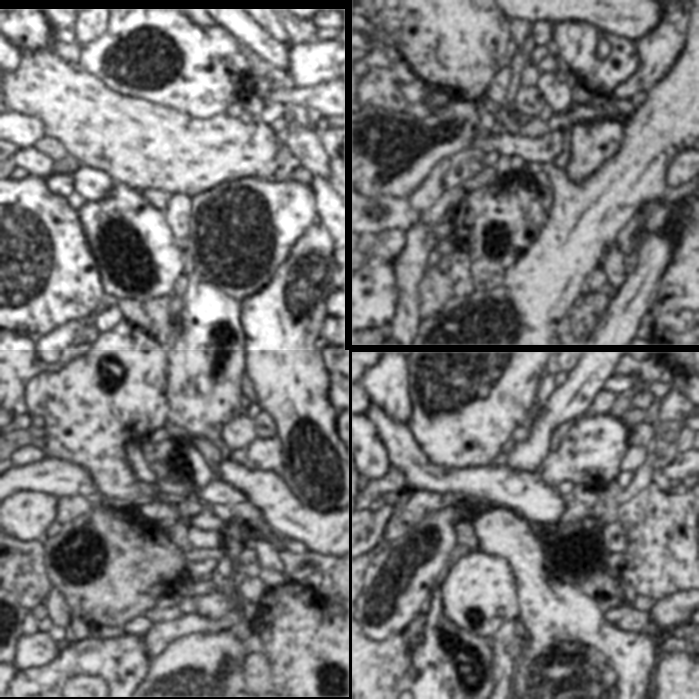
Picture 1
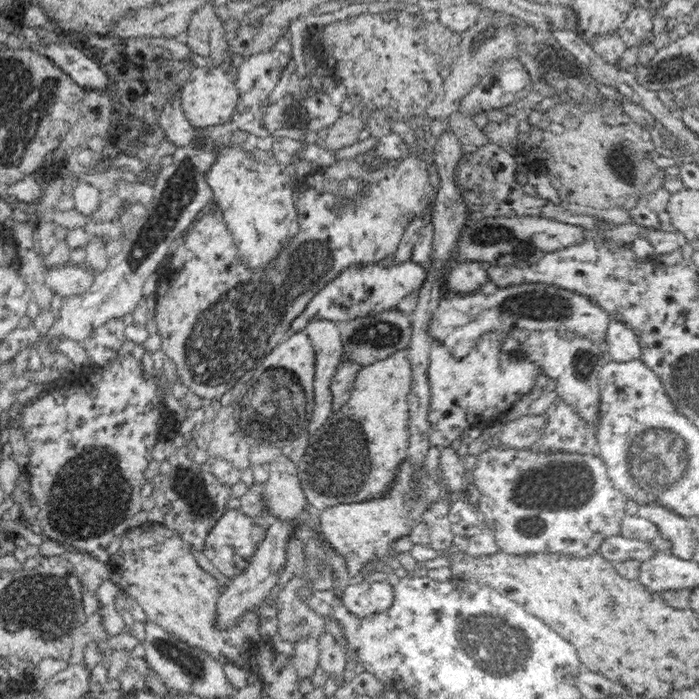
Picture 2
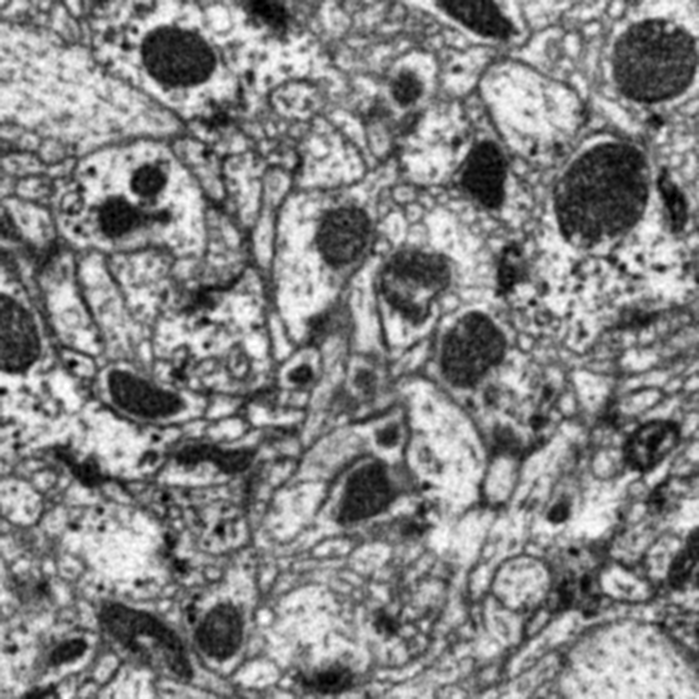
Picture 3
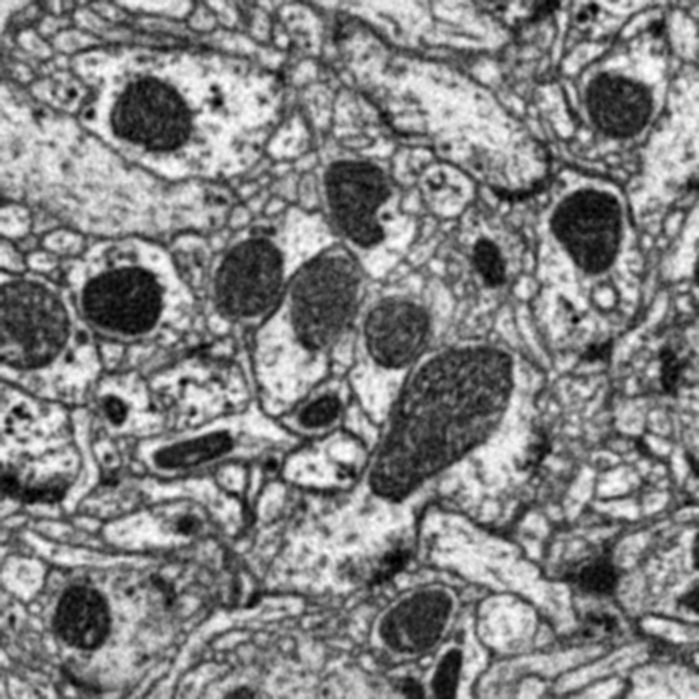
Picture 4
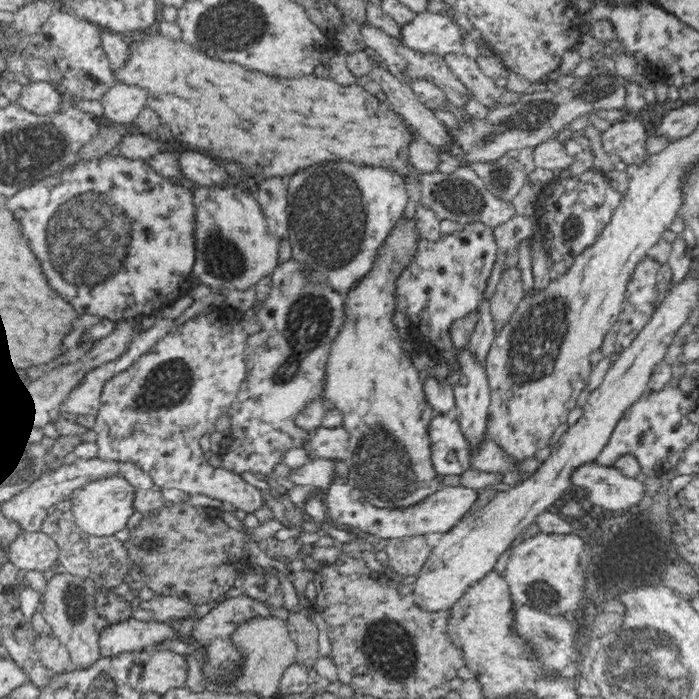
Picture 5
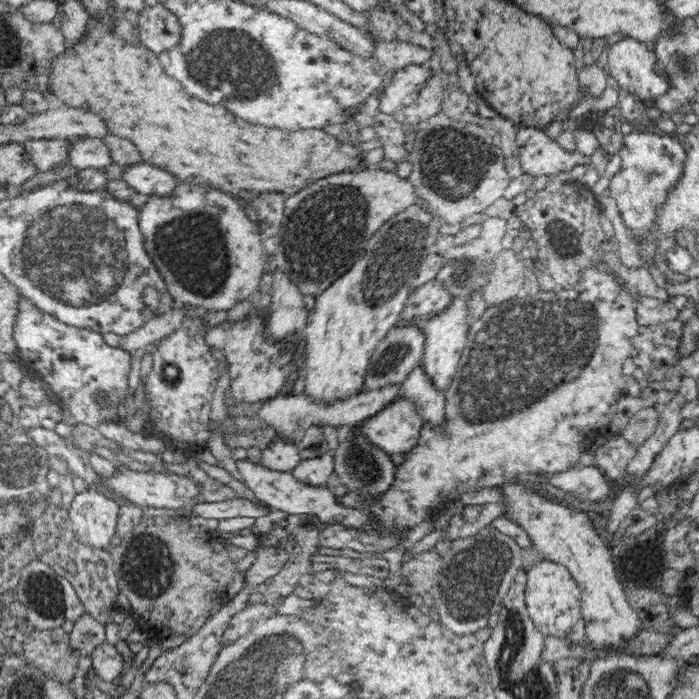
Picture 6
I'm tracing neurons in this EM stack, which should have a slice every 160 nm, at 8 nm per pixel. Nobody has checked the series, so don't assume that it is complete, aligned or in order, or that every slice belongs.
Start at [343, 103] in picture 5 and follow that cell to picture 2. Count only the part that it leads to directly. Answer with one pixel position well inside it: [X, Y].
[631, 636]

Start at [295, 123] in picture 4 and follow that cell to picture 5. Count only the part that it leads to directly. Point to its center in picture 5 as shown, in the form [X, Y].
[434, 34]

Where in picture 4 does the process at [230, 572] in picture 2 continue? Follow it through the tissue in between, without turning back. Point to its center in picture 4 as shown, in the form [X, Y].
[447, 190]

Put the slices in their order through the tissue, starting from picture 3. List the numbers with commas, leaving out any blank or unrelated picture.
3, 2, 4, 6, 1, 5

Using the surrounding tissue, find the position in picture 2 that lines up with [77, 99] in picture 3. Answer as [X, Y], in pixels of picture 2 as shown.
[604, 618]

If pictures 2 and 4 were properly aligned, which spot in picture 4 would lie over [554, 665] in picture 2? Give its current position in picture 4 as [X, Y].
[90, 106]

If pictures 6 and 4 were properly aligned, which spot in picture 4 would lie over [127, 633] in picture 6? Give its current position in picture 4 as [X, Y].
[64, 688]

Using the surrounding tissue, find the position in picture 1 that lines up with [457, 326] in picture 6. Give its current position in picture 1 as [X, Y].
[393, 328]

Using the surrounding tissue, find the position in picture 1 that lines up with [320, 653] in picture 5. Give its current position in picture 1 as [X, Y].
[267, 689]

